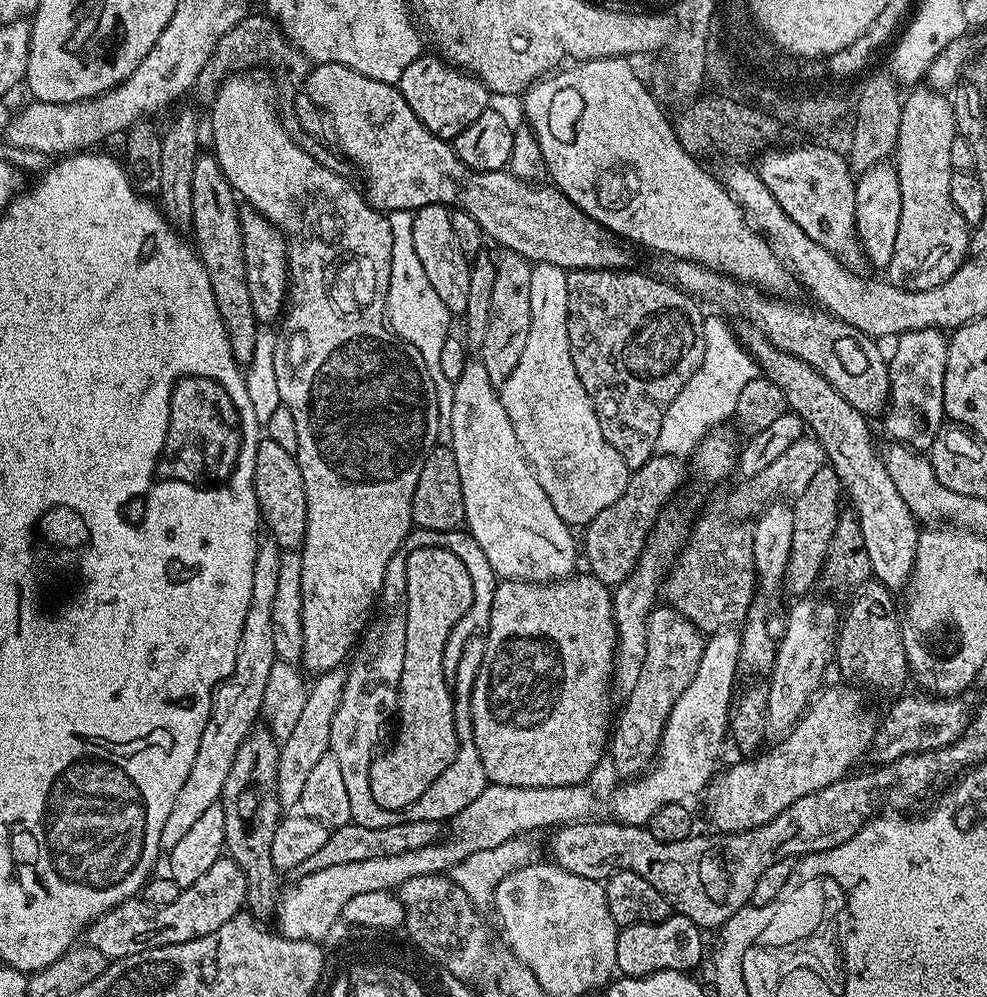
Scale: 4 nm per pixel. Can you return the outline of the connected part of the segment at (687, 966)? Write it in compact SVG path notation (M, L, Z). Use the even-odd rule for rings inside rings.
M669 914L662 922L635 924L620 928L616 934L616 972L621 977L649 976L652 972L665 972L666 970L691 973L692 968L698 967L700 959L704 956L704 940L700 936L703 936L702 929L694 922L690 922L690 918L679 914Z

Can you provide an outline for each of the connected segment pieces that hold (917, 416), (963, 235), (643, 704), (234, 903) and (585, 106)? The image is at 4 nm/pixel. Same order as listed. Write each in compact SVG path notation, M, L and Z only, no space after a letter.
M922 328L920 330L910 330L903 332L900 336L895 337L894 344L896 349L893 350L892 356L888 360L888 406L883 413L884 428L888 431L889 441L895 442L900 446L907 446L921 454L927 453L931 449L934 438L945 427L946 417L944 415L944 379L946 378L946 358L948 357L949 337L939 328Z
M916 86L909 92L912 93L899 109L901 124L894 149L895 158L900 159L895 161L894 167L902 194L902 218L898 218L898 238L894 238L894 254L886 269L886 280L896 288L907 288L913 292L942 286L946 278L959 270L970 252L970 228L962 214L954 210L954 198L950 198L950 178L954 171L950 162L950 146L954 146L958 138L953 101L948 101L943 91L927 86Z
M657 606L652 609L648 618L646 662L642 662L642 674L638 674L634 690L630 690L623 701L620 725L617 728L615 725L610 736L610 758L620 777L635 777L641 770L647 769L650 761L659 753L660 735L664 732L670 710L678 702L686 686L690 686L698 670L698 662L702 662L704 641L705 637L700 629L695 628L675 608Z
M222 858L194 882L194 886L181 888L178 898L170 902L170 906L155 908L143 898L133 898L112 908L92 921L86 932L87 943L93 948L102 950L112 960L121 960L124 956L138 954L142 950L161 948L171 944L190 942L194 938L202 938L218 926L230 922L241 915L248 899L248 883L246 874L230 858Z
M613 58L611 60L585 60L583 62L573 63L555 74L549 74L543 80L536 81L527 92L523 93L524 116L527 127L532 129L532 133L538 138L538 146L542 146L542 158L548 167L548 176L551 183L559 188L561 194L570 198L585 212L594 222L598 222L602 227L607 228L613 236L623 238L633 245L645 244L648 248L653 248L656 252L665 252L663 255L668 258L678 260L696 260L700 264L705 264L708 268L715 268L716 271L731 276L733 280L741 285L753 284L753 289L759 290L764 294L771 294L776 298L784 298L789 295L788 287L794 284L794 277L784 261L779 260L772 252L772 247L768 241L748 223L740 204L732 195L728 193L727 188L719 179L716 180L699 164L701 162L695 155L692 155L679 144L676 137L675 127L664 117L665 109L659 100L653 96L649 85L644 84L636 77L636 72L631 68L629 61L624 58Z

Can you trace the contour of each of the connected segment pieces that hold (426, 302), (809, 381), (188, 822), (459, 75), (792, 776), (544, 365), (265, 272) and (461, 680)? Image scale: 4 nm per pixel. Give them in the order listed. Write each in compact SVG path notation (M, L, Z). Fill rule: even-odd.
M412 212L387 213L392 231L392 261L390 262L390 282L388 283L388 298L386 301L386 323L401 340L405 340L410 346L422 354L422 362L426 362L428 377L438 398L438 410L440 411L440 440L451 441L452 427L450 426L450 414L454 406L453 381L442 374L442 342L450 335L448 319L450 313L446 302L438 298L434 286L430 286L430 278L426 278L426 270L422 270L422 262L418 254L414 254L414 226L412 225Z
M743 323L735 325L734 331L744 349L752 355L759 371L774 381L782 394L786 394L789 409L803 420L805 429L822 445L827 463L836 469L841 489L852 498L850 506L862 526L873 577L890 590L903 589L912 578L921 529L916 515L910 506L906 506L902 494L898 494L894 478L886 474L881 453L872 446L869 417L854 410L854 406L850 406L850 402L846 402L846 398L842 398L842 394L838 394L838 390L834 390L818 370L814 370L814 366L775 348L755 324Z
M275 539L266 540L256 549L254 586L250 594L250 606L246 610L246 622L242 626L234 671L212 697L212 713L206 722L206 730L202 730L202 742L198 742L194 766L190 766L190 774L186 774L186 782L182 782L182 790L178 790L170 818L166 818L166 826L162 826L160 846L165 853L172 852L174 846L178 846L182 834L194 826L197 818L211 804L219 801L222 786L226 786L226 774L230 774L230 766L234 762L234 754L238 754L238 746L242 746L245 738L257 727L256 719L259 721L262 716L263 694L266 692L270 668L278 659L274 650L272 603L278 594L278 566L282 551Z
M422 54L417 60L410 62L410 66L406 66L406 70L402 70L402 78L398 87L400 93L406 98L410 110L414 110L414 114L418 114L422 126L426 126L426 130L442 137L443 140L452 142L455 141L458 134L462 134L462 130L466 130L466 126L470 126L470 122L474 122L474 118L478 118L483 112L489 111L488 99L490 99L490 93L484 87L484 83L477 80L475 76L453 70L440 59L439 55L431 55Z
M825 687L813 699L808 711L800 717L795 728L777 743L780 745L773 752L765 751L755 758L744 758L741 764L734 765L726 772L721 771L713 779L706 789L706 797L708 796L708 816L712 819L712 824L716 827L713 829L717 833L745 832L762 826L778 818L778 814L782 814L786 806L794 806L798 798L806 798L806 794L814 794L814 790L822 790L833 784L835 780L843 780L849 775L848 767L867 748L869 751L873 747L878 735L878 719L876 720L875 714L864 705L865 693L859 687L844 687L848 688Z
M532 264L530 338L526 338L526 346L522 350L522 358L518 358L518 366L514 366L514 374L510 374L510 378L499 385L498 391L528 464L534 470L542 490L546 490L546 498L550 498L554 510L558 510L558 514L569 526L587 526L598 514L602 514L602 510L606 510L606 506L622 498L622 490L626 490L630 470L622 454L618 454L618 450L614 450L614 446L606 442L602 426L598 426L598 414L594 414L594 406L586 394L586 386L582 386L578 370L574 370L574 362L570 358L567 277L568 272L558 266Z
M255 210L241 211L240 229L244 239L244 269L254 314L261 325L271 325L274 322L272 320L281 319L286 308L286 297L290 287L288 242L284 239L284 233L276 225Z
M416 528L409 532L404 540L403 550L390 558L390 566L386 566L386 578L382 582L378 611L371 617L358 640L358 647L346 668L344 689L338 710L334 710L334 722L330 722L330 755L338 758L338 767L342 770L342 779L346 786L346 795L350 797L351 823L358 826L381 828L391 824L401 824L403 820L451 821L470 802L474 802L490 781L482 766L482 758L478 758L478 746L474 746L472 733L472 691L478 678L478 670L484 657L484 642L488 634L490 610L494 590L498 583L496 571L486 562L486 554L482 554L482 546L474 542L467 530L451 532L435 532L425 528ZM415 548L445 548L458 558L462 558L462 566L470 574L470 582L474 586L474 598L470 610L452 628L450 638L444 651L444 667L450 673L450 687L454 693L454 718L456 719L456 736L460 745L456 757L430 782L430 790L422 794L403 812L391 812L380 808L378 802L370 794L368 785L368 768L377 755L376 743L380 740L380 727L388 715L397 711L396 699L400 696L400 679L402 678L402 658L406 654L406 622L404 609L404 575L408 553Z

